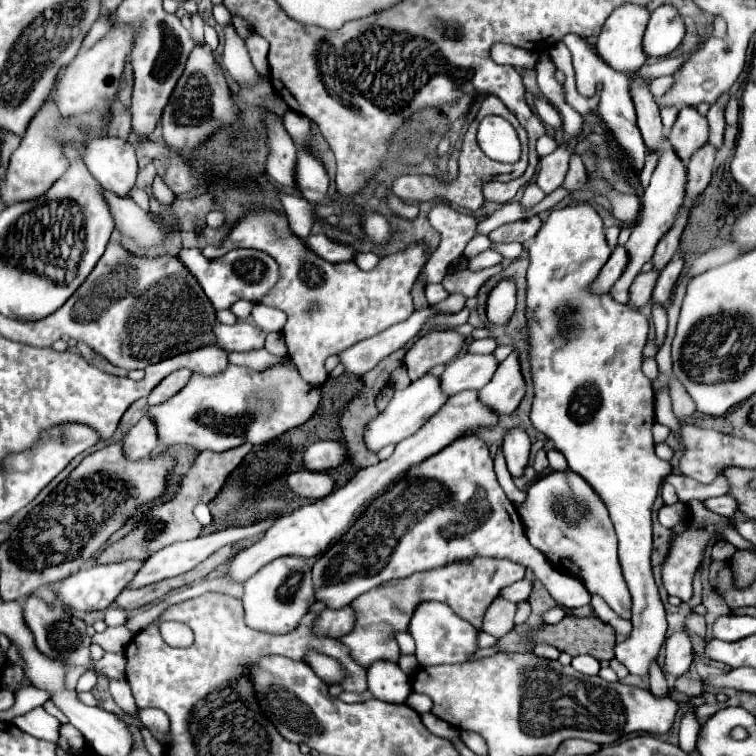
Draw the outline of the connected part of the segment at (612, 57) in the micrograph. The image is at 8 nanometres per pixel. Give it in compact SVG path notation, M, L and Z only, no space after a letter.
M627 4L627 6L617 8L607 18L607 22L603 24L599 40L595 44L597 56L601 56L601 60L605 60L613 70L623 72L623 74L631 74L637 68L641 68L647 60L647 56L641 50L641 38L643 38L647 22L649 22L649 10L647 8L641 8L641 6L635 6L635 4Z

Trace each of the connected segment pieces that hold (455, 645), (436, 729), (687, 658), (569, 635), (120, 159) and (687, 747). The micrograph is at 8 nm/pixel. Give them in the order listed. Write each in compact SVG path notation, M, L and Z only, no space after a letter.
M423 600L421 604L417 604L409 624L409 634L417 644L415 656L419 666L459 664L469 660L469 656L477 650L477 644L475 644L477 630L467 620L459 618L447 604L441 604L435 600Z
M431 712L421 714L421 722L423 722L423 724L427 726L427 730L433 732L435 736L441 736L441 738L447 738L447 740L455 740L455 738L459 738L459 730L457 730L457 728L453 728L453 726L447 724L445 720L433 716Z
M673 634L671 638L667 638L667 658L663 672L673 678L681 678L689 672L691 662L693 662L693 652L689 638L685 634Z
M563 618L559 624L541 624L535 630L529 630L527 638L529 644L551 644L561 652L571 656L589 654L597 660L611 660L613 658L613 644L615 644L615 630L599 620L593 618Z
M93 138L83 154L83 162L105 192L127 196L135 186L137 158L135 148L121 138Z
M687 712L681 718L681 728L679 728L679 748L685 754L693 754L695 748L695 740L697 740L697 732L699 732L699 724L695 722L695 714Z

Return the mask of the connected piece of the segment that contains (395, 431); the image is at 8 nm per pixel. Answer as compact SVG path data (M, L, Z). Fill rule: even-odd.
M431 374L421 376L419 380L411 382L405 390L395 392L395 396L391 398L389 406L383 412L379 412L377 418L373 418L371 422L365 424L363 440L365 440L367 448L371 452L379 452L387 444L397 444L397 442L405 440L407 436L415 434L445 402L447 402L447 396L439 388L439 378L431 376Z

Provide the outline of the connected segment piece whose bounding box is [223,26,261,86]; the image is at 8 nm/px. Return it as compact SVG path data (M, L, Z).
M233 26L225 28L225 52L223 52L223 64L227 68L227 72L231 74L231 78L237 84L259 84L261 76L259 72L253 68L251 58L247 54L245 42L237 36Z

